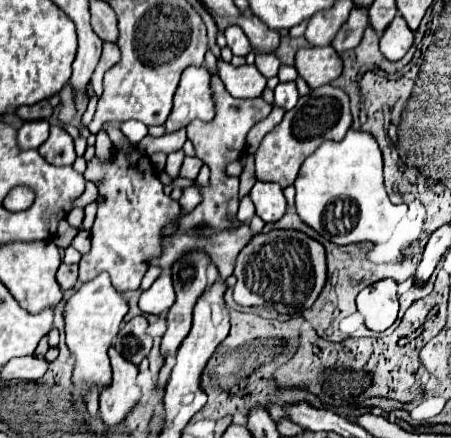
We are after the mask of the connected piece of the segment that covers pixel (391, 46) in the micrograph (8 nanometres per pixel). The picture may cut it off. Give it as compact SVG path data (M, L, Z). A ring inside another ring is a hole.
M395 16L381 36L381 52L389 60L401 60L413 44L413 32L405 24L403 16Z

